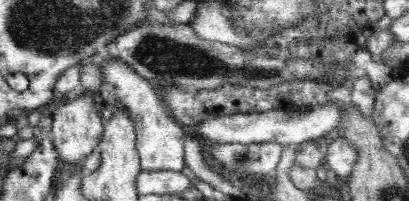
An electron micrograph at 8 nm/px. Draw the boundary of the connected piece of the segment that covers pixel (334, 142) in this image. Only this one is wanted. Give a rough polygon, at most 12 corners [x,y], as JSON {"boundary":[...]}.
{"boundary":[[326,141],[325,161],[338,178],[349,178],[358,154],[349,141]]}

